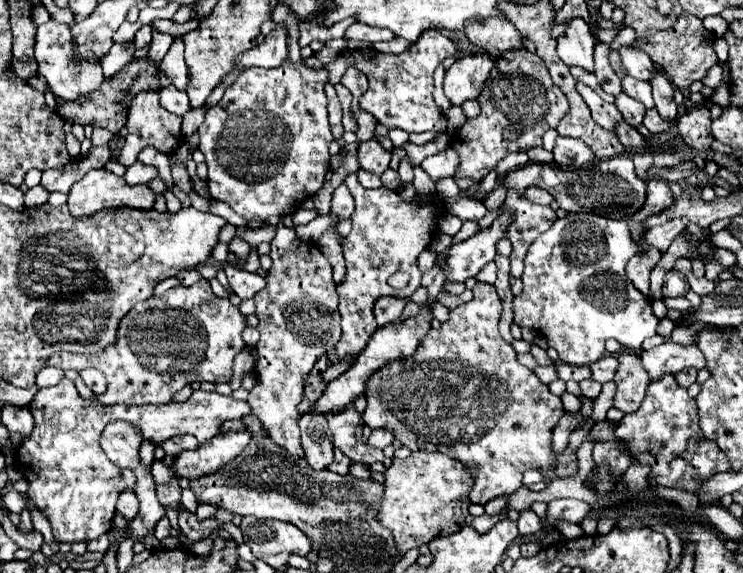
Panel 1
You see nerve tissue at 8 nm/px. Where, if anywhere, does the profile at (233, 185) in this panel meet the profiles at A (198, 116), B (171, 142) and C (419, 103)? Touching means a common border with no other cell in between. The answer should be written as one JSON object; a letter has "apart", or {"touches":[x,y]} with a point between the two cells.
{"A":{"touches":[203,120]},"B":"apart","C":{"touches":[327,73]}}

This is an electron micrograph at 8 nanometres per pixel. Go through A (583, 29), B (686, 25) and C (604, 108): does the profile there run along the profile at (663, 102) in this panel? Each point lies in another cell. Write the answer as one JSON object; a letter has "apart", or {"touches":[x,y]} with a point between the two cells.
{"A":"apart","B":{"touches":[668,79]},"C":"apart"}

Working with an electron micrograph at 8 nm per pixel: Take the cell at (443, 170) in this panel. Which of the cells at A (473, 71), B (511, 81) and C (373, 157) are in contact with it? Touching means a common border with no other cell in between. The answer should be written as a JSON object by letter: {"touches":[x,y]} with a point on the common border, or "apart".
{"A":"apart","B":{"touches":[458,158]},"C":"apart"}

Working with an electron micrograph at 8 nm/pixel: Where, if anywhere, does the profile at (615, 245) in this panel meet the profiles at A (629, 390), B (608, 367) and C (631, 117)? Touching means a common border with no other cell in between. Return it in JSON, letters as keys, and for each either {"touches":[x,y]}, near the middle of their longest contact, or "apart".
{"A":{"touches":[631,350]},"B":{"touches":[598,359]},"C":"apart"}

